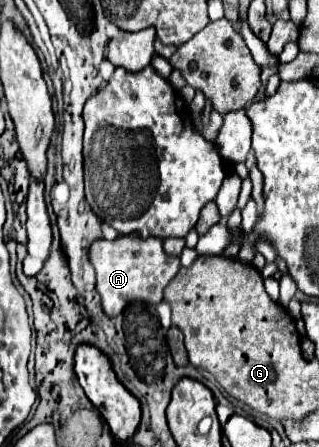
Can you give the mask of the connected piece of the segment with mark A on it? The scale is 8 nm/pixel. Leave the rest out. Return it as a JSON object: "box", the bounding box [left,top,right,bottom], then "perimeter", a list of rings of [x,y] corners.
{"box":[89,233,179,317],"perimeter":[[[139,233],[119,235],[113,241],[95,239],[89,247],[89,261],[97,273],[97,291],[107,317],[121,315],[123,309],[133,301],[143,301],[149,305],[161,303],[165,285],[179,269],[179,257],[167,255],[161,239],[143,239]]]}

